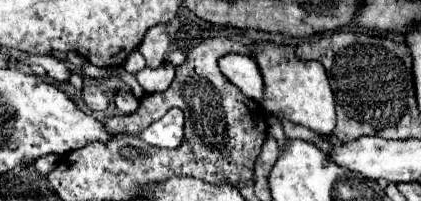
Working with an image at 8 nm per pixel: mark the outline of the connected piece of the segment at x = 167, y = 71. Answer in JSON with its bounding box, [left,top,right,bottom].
[135,63,173,93]

